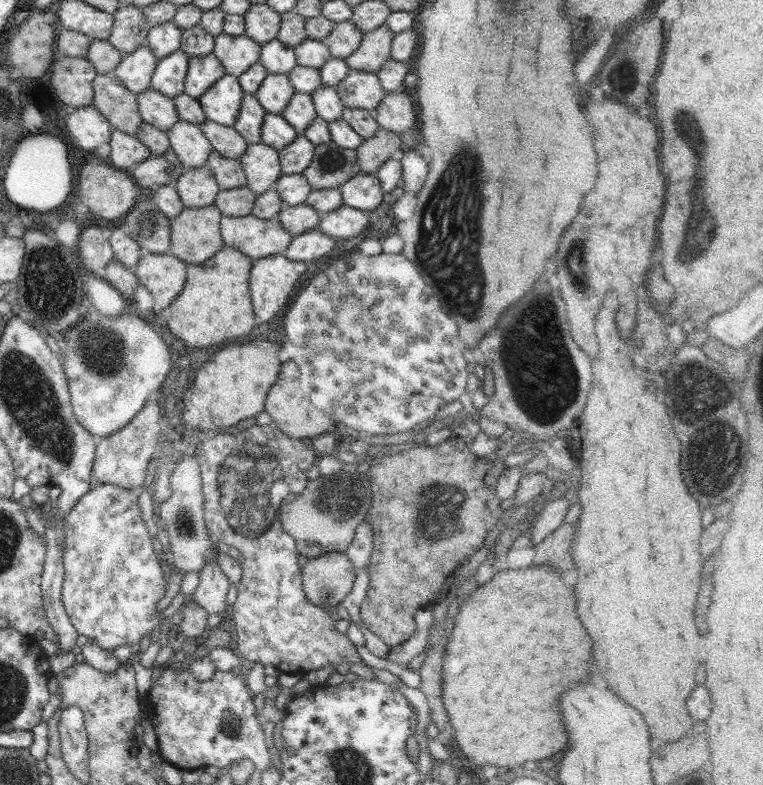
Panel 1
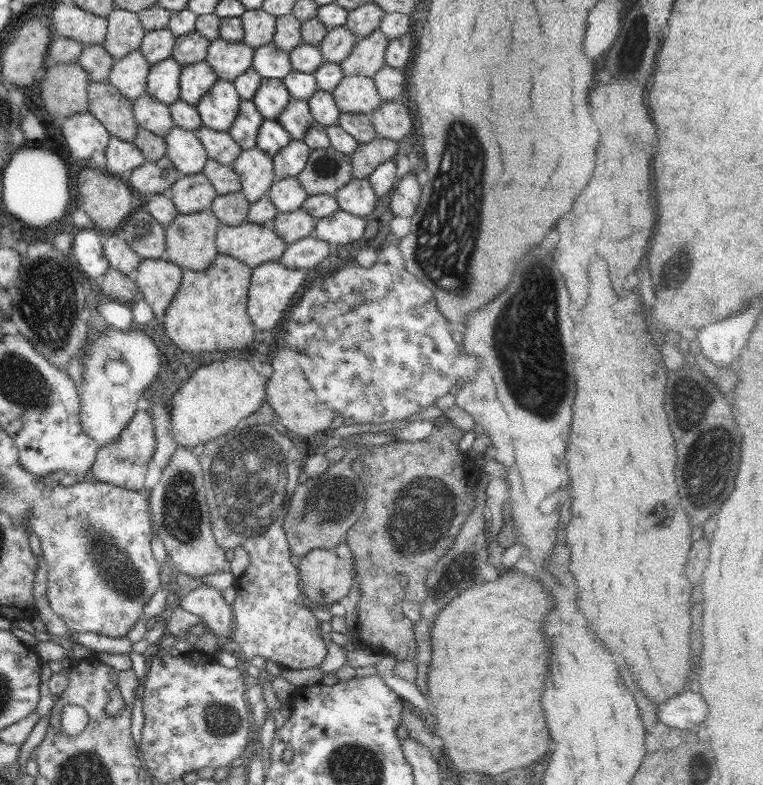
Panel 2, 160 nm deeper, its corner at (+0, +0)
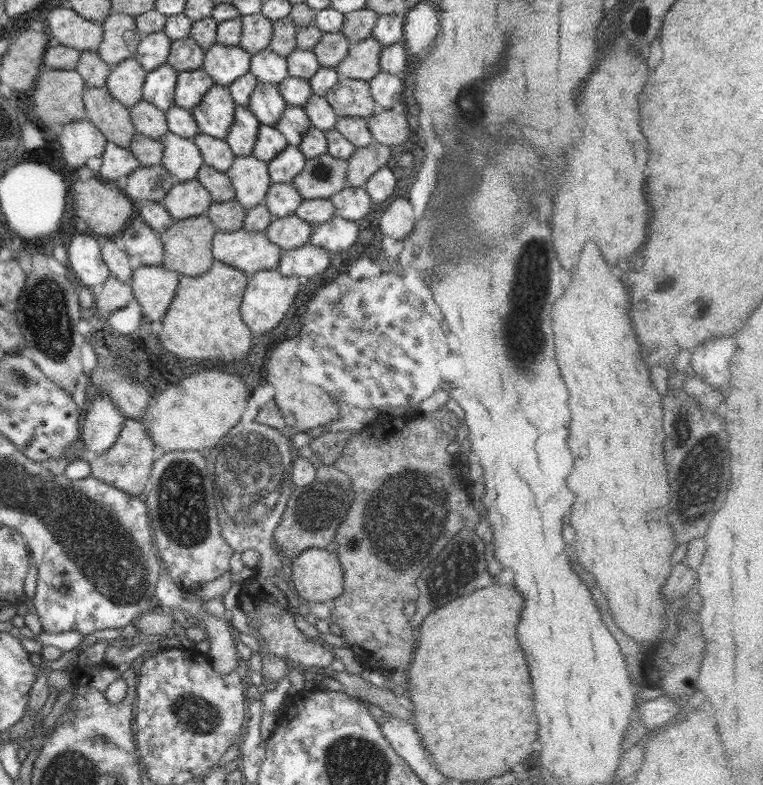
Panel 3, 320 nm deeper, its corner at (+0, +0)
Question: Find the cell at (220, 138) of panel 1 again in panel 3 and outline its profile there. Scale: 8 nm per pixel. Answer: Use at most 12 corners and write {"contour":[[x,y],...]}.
{"contour":[[199,133],[192,140],[204,164],[222,173],[235,155],[224,139]]}

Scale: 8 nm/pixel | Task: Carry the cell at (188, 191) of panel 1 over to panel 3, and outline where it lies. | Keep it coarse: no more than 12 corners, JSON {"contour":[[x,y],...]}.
{"contour":[[196,179],[176,183],[160,203],[173,220],[205,215],[210,192]]}

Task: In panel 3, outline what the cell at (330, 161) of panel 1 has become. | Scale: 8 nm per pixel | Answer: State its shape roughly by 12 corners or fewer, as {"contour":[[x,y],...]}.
{"contour":[[308,159],[292,180],[302,199],[330,199],[349,186],[347,160]]}

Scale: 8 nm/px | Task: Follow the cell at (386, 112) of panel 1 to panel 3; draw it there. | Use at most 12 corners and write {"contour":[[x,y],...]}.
{"contour":[[378,108],[366,119],[388,147],[409,144],[408,113]]}

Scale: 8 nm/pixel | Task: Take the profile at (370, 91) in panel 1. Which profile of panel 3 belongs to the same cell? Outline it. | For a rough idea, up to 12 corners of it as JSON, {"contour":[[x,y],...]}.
{"contour":[[341,76],[324,97],[337,117],[379,108],[367,81]]}

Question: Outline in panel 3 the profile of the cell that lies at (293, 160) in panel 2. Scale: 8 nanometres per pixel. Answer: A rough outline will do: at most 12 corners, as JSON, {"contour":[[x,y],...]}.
{"contour":[[289,145],[268,163],[273,183],[292,180],[306,156]]}

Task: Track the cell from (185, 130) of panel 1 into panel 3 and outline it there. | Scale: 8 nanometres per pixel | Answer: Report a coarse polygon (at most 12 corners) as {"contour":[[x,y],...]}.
{"contour":[[168,132],[161,165],[179,183],[204,165],[193,140]]}

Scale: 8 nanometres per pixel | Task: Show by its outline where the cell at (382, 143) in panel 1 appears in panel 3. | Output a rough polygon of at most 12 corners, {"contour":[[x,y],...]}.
{"contour":[[375,140],[358,147],[348,162],[350,187],[365,182],[391,159]]}

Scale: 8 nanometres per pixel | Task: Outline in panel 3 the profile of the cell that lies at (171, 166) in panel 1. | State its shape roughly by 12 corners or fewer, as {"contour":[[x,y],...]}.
{"contour":[[162,165],[139,167],[123,192],[160,203],[178,179]]}

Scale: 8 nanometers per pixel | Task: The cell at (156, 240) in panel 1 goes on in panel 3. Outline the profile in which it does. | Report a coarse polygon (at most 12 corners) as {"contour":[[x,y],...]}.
{"contour":[[134,219],[119,235],[142,265],[162,264],[160,233]]}

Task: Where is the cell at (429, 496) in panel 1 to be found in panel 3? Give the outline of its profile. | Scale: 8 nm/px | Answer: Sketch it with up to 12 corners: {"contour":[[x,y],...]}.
{"contour":[[441,409],[371,415],[333,465],[329,619],[365,669],[408,670],[402,609],[481,522]]}

